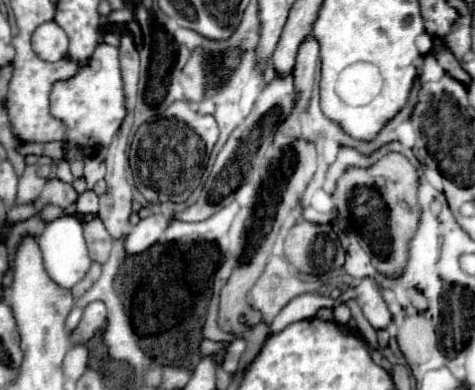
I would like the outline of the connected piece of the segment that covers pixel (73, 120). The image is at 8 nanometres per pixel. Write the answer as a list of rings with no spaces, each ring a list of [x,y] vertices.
[[[101,43],[79,75],[55,83],[51,91],[51,115],[67,125],[67,145],[81,145],[85,153],[103,153],[125,117],[125,95],[119,69],[119,49]]]

